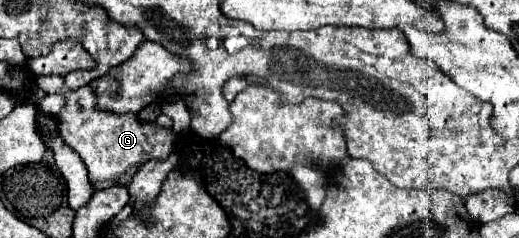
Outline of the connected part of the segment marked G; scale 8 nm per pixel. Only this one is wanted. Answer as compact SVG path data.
M39 76L37 84L47 92L63 92L67 98L65 108L57 118L61 118L61 126L65 126L65 144L71 146L83 160L89 170L89 182L119 182L121 176L131 168L139 168L149 160L165 160L171 150L177 134L173 130L159 128L155 122L141 124L135 114L97 114L93 106L97 106L97 98L93 98L89 86L67 90L63 86L63 76Z

